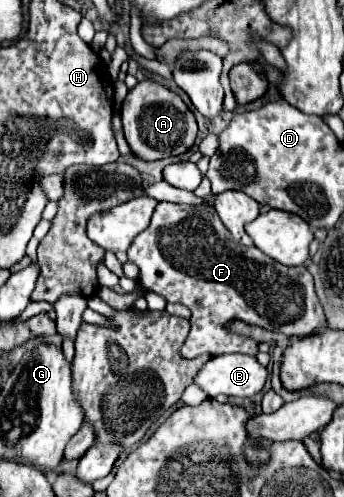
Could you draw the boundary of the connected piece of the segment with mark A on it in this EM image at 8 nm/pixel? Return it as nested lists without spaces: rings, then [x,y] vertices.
[[[150,79],[140,81],[134,89],[128,91],[122,103],[120,115],[124,125],[124,137],[130,145],[130,151],[144,161],[178,157],[186,153],[194,145],[196,133],[198,133],[194,113],[186,107],[180,95]]]

